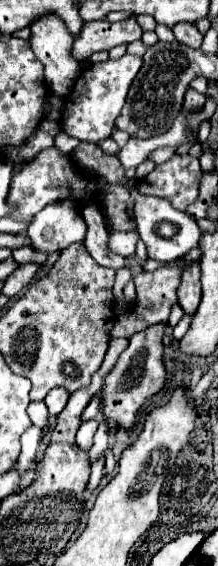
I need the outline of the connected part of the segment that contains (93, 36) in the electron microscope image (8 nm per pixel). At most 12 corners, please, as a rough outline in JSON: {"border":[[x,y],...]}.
{"border":[[134,16],[86,22],[72,44],[82,62],[98,50],[140,40]]}

